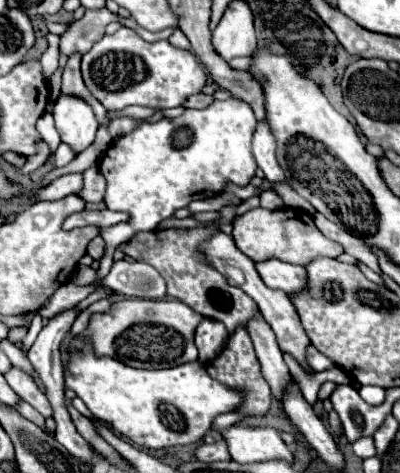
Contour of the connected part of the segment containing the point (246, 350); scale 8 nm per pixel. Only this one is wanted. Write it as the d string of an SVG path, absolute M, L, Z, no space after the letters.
M238 327L228 337L228 343L222 349L222 353L216 359L212 359L206 365L206 369L214 379L218 379L218 381L222 381L222 383L226 383L230 387L240 387L240 389L246 391L246 399L244 399L244 403L242 403L242 407L238 411L246 411L250 417L262 417L268 411L274 395L272 395L266 379L262 377L260 363L258 363L258 357L256 357L256 351L254 351L254 345L252 345L252 339L250 339L246 327Z

